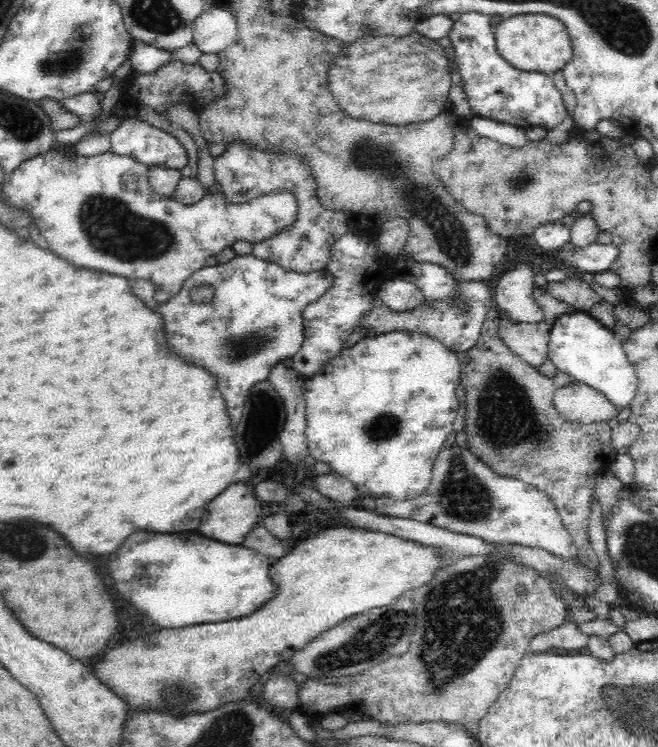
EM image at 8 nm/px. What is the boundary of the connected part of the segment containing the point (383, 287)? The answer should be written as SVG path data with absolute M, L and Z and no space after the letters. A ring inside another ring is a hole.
M386 277L379 284L376 296L393 312L413 311L422 304L422 291L408 280Z

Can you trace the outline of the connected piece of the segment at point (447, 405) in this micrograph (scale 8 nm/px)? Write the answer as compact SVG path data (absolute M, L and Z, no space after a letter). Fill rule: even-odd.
M384 332L366 336L353 346L342 348L326 360L322 372L301 382L310 458L329 464L333 473L355 484L357 505L366 492L372 492L375 499L380 496L394 500L415 499L430 484L434 459L454 428L460 373L458 354L423 332Z

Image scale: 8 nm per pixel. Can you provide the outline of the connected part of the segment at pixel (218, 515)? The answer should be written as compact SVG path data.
M240 482L231 484L208 504L208 516L200 524L198 532L204 532L204 536L223 542L224 544L242 545L248 533L260 522L258 516L262 510L262 501L255 497L254 486Z

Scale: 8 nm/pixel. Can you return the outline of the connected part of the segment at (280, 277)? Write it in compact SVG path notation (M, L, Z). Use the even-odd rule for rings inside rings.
M250 253L236 255L226 263L202 267L186 279L182 288L172 298L168 298L162 304L156 302L155 284L152 282L146 279L135 279L130 286L132 286L132 292L150 310L164 316L168 346L186 362L202 366L218 378L217 390L225 400L229 420L235 428L242 416L242 406L250 388L256 383L267 380L274 364L293 357L300 350L304 339L304 308L314 300L320 299L320 296L332 287L332 273L326 268L309 273L292 272L267 260L256 258ZM200 285L212 287L214 296L210 302L194 302L190 298L190 291Z

